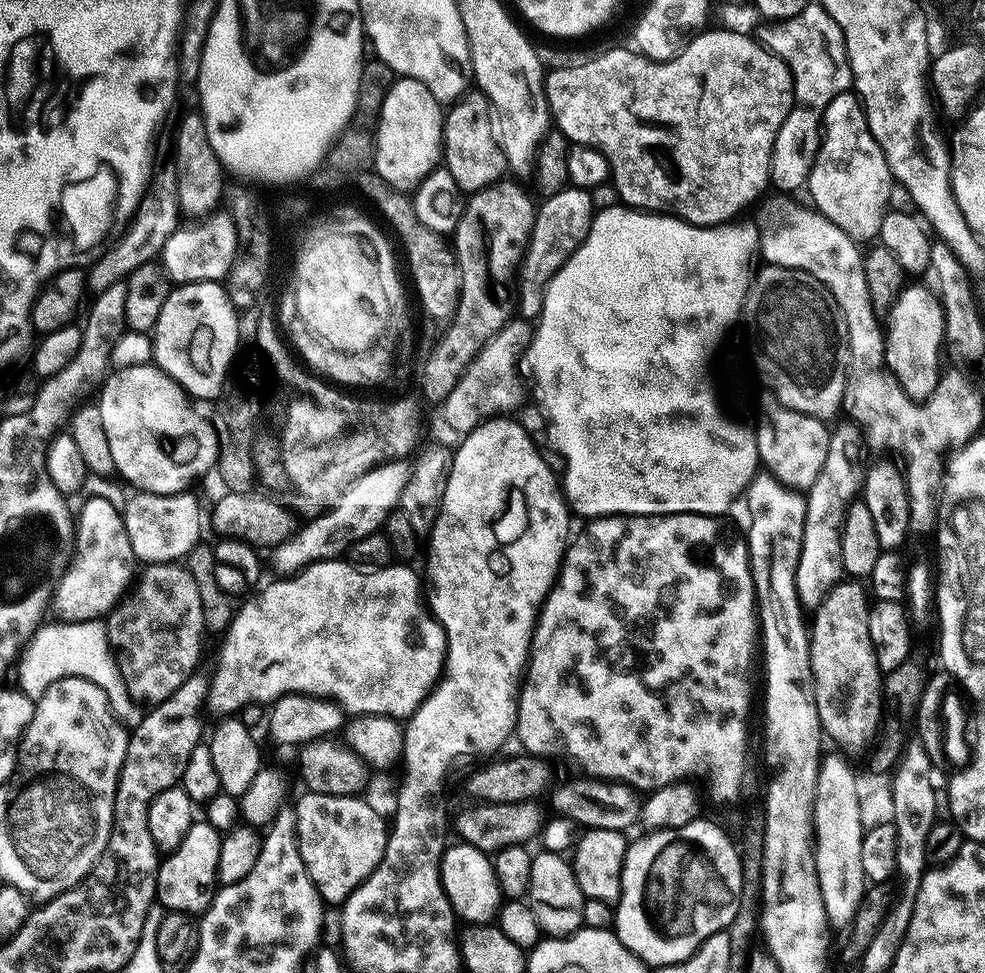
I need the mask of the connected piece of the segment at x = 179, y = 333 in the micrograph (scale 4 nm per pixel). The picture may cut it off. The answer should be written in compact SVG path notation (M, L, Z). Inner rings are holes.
M199 280L196 284L181 284L173 287L166 298L166 306L162 306L162 314L158 314L158 322L154 329L154 360L168 376L173 376L184 387L184 391L191 397L210 395L218 393L221 383L230 378L228 367L232 364L232 359L236 356L236 351L240 348L240 320L236 317L238 308L233 303L233 297L228 295L228 289L223 283L214 280Z

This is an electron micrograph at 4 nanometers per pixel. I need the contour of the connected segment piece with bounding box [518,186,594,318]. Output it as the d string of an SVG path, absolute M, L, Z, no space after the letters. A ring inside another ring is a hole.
M566 187L543 202L545 204L541 203L536 209L536 221L518 272L518 312L524 318L539 317L549 282L578 250L590 230L594 215L590 191L582 188Z

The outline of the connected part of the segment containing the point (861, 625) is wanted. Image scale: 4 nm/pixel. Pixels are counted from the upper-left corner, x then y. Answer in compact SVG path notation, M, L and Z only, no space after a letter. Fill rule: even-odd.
M841 582L829 590L828 597L815 609L812 645L806 660L812 666L821 731L841 748L839 751L845 757L851 758L862 755L871 746L885 705L882 703L882 673L868 633L869 605L863 604L864 592L856 585L859 583L848 583L852 584Z

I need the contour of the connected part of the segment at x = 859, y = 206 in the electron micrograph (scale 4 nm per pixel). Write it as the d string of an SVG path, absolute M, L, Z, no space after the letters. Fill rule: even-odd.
M855 91L840 92L822 109L820 148L806 185L806 192L812 195L811 203L851 240L875 241L882 218L890 211L893 185L892 171L870 130L863 104Z

